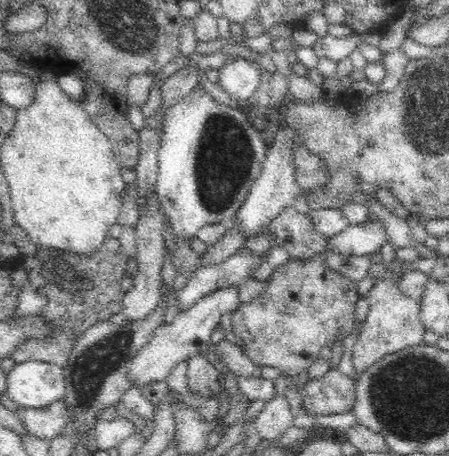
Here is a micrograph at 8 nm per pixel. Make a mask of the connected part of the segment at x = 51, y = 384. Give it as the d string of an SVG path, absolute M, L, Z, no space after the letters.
M42 361L18 363L7 374L7 394L18 408L44 408L62 399L65 377L62 367Z

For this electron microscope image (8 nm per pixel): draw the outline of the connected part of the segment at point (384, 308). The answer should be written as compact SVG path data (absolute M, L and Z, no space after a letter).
M394 276L376 284L365 296L370 305L370 314L364 321L364 332L360 334L358 342L352 352L352 362L359 373L363 373L370 365L382 358L406 348L416 348L423 345L425 328L420 323L420 308L416 301L407 298L400 290L401 276Z

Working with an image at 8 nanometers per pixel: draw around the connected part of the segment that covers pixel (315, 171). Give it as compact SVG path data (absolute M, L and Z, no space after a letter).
M292 144L292 165L294 165L294 179L296 185L303 192L313 190L326 184L326 167L322 161L309 153L302 145Z

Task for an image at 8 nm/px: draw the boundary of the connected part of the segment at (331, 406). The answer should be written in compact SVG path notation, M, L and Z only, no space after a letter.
M337 368L330 369L330 372L326 372L324 376L309 379L305 382L301 395L302 413L313 417L350 413L354 404L355 381L342 374Z

